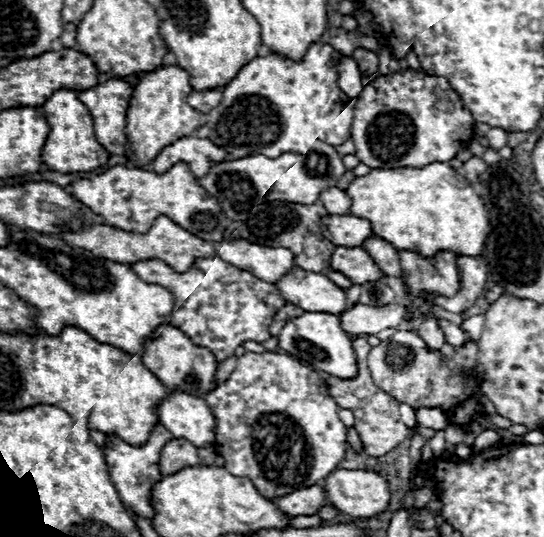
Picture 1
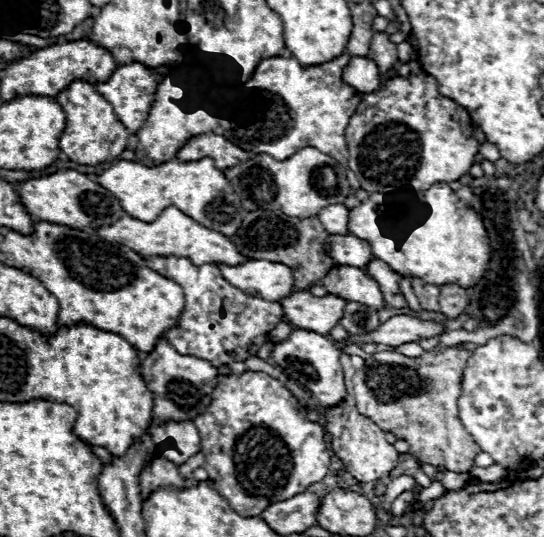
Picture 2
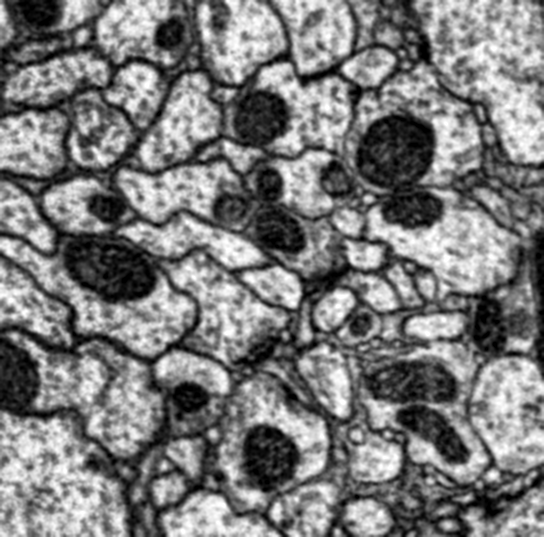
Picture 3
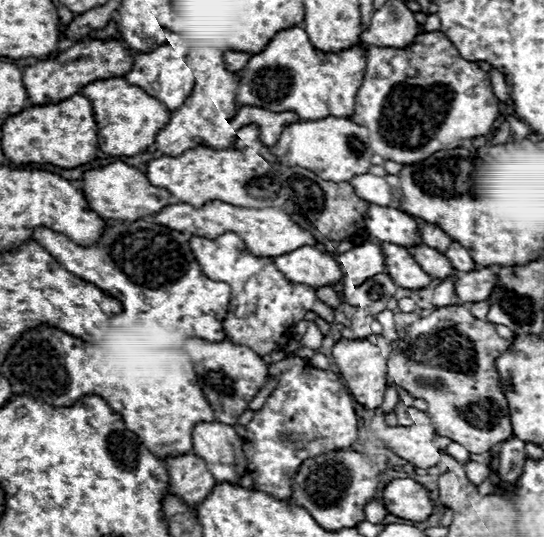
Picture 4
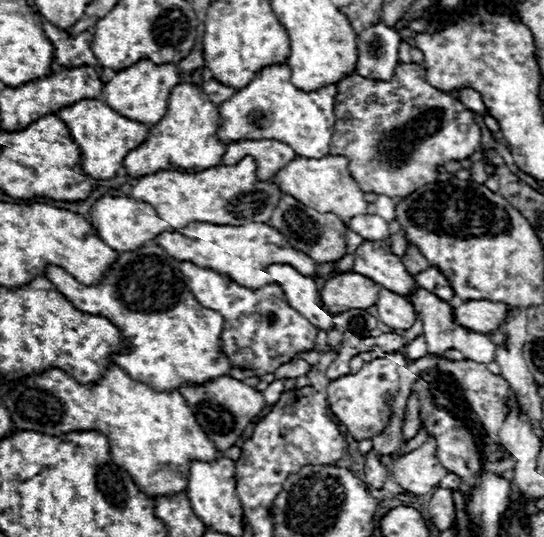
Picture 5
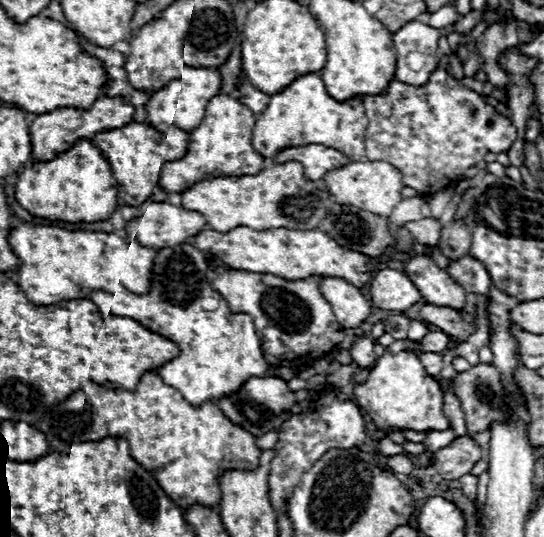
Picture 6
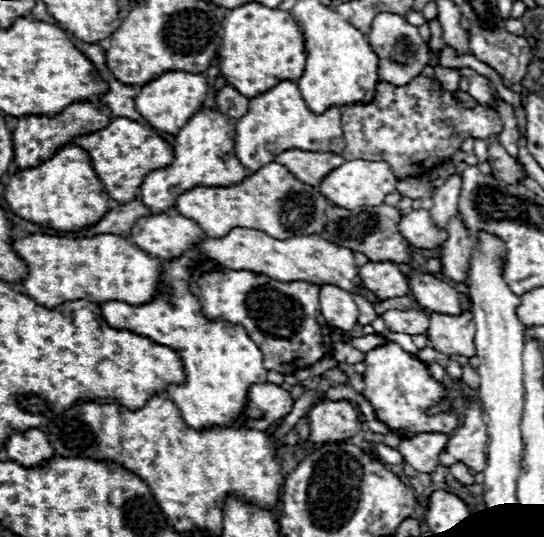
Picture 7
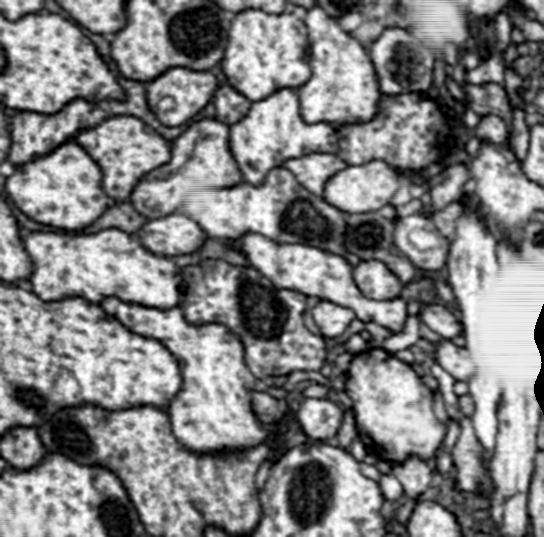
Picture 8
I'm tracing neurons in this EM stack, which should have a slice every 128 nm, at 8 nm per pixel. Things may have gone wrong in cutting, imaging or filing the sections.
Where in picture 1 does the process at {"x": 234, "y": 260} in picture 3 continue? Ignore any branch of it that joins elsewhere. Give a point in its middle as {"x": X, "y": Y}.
{"x": 166, "y": 241}

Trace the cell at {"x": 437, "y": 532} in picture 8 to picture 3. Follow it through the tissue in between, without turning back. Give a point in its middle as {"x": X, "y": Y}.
{"x": 369, "y": 518}

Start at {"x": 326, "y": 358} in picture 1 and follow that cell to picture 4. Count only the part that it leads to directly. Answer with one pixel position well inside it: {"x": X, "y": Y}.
{"x": 364, "y": 368}

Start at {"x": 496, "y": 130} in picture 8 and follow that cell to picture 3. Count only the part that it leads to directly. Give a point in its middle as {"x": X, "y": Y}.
{"x": 412, "y": 132}

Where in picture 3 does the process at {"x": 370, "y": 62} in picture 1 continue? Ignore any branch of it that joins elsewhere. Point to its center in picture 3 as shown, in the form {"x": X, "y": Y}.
{"x": 386, "y": 34}

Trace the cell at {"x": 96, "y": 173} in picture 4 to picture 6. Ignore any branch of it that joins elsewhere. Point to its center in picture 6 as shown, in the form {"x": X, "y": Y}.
{"x": 158, "y": 225}

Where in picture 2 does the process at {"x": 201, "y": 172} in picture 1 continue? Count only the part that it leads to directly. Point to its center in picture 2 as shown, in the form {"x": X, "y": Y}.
{"x": 225, "y": 154}

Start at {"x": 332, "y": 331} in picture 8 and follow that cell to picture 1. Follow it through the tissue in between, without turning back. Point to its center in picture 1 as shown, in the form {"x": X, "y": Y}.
{"x": 272, "y": 264}

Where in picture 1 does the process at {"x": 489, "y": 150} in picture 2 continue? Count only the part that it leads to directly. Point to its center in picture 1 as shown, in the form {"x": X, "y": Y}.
{"x": 497, "y": 137}

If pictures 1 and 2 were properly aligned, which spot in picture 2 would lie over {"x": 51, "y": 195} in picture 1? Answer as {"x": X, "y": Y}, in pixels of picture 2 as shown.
{"x": 59, "y": 178}

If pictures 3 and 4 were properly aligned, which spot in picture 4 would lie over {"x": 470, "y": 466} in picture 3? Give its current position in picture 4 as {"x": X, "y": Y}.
{"x": 483, "y": 430}

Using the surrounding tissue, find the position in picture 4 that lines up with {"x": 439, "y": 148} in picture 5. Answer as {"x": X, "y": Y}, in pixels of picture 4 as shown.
{"x": 458, "y": 117}

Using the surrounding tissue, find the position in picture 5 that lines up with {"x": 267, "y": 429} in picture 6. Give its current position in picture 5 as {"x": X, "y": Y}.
{"x": 244, "y": 436}

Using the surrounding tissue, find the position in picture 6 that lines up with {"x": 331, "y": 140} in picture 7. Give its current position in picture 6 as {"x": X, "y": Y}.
{"x": 353, "y": 141}

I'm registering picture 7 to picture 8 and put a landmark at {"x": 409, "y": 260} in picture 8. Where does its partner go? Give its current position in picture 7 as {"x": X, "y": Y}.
{"x": 420, "y": 251}

